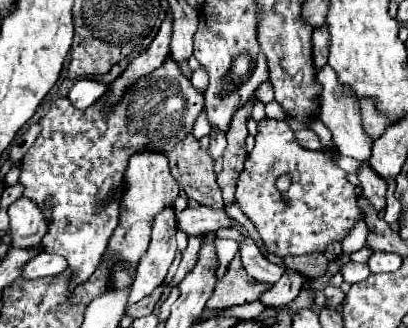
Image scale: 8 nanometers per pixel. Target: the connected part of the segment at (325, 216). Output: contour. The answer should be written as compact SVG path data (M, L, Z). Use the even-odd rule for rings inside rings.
M263 119L259 121L259 133L255 135L257 143L255 149L249 153L245 161L245 169L239 175L237 183L237 201L243 213L253 221L261 237L265 239L265 247L279 255L307 255L307 253L323 253L325 247L331 241L341 241L343 237L349 235L349 231L355 223L362 218L361 210L357 205L357 189L347 181L347 173L323 151L309 151L303 149L291 131L291 127L285 121L275 121L275 119ZM279 175L291 175L291 187L287 193L279 193L275 187L275 181Z

